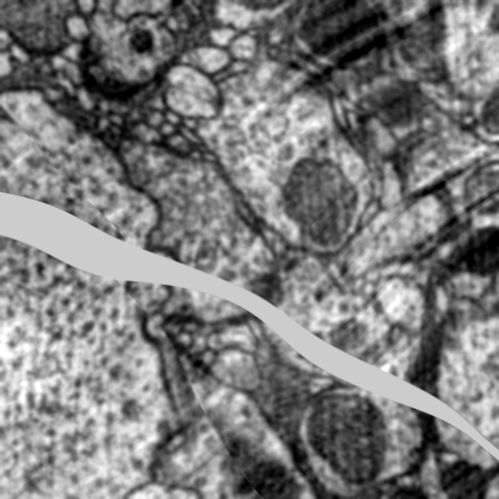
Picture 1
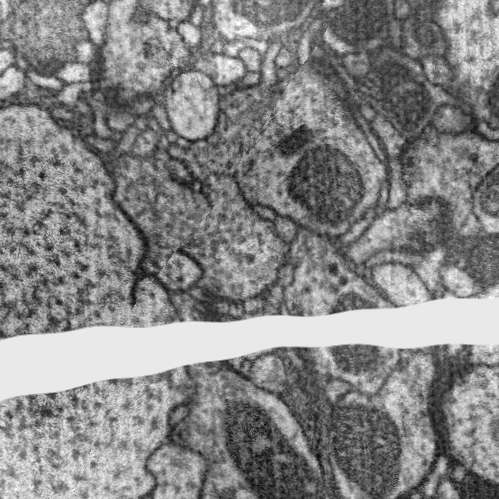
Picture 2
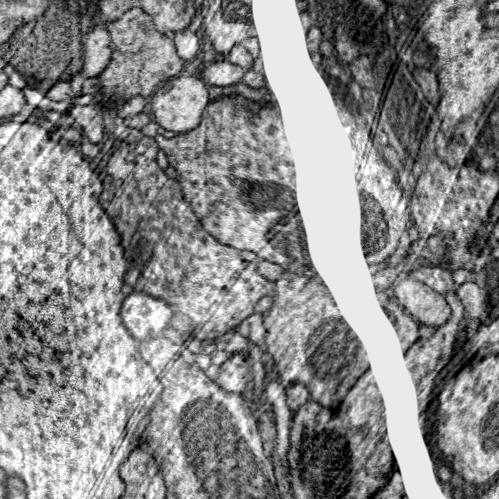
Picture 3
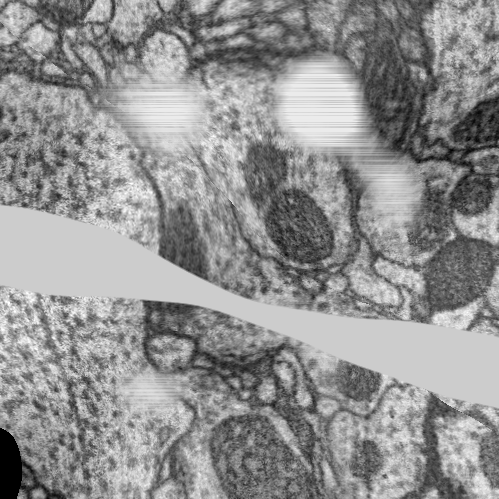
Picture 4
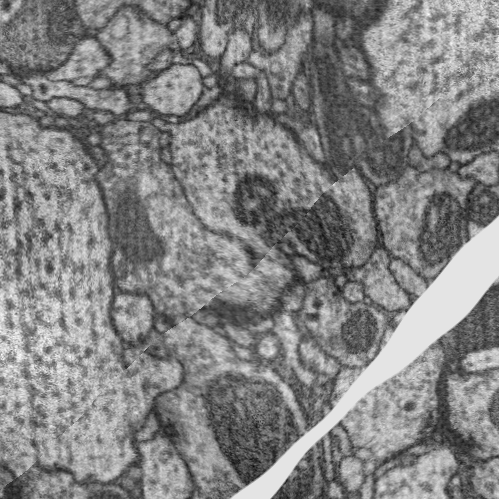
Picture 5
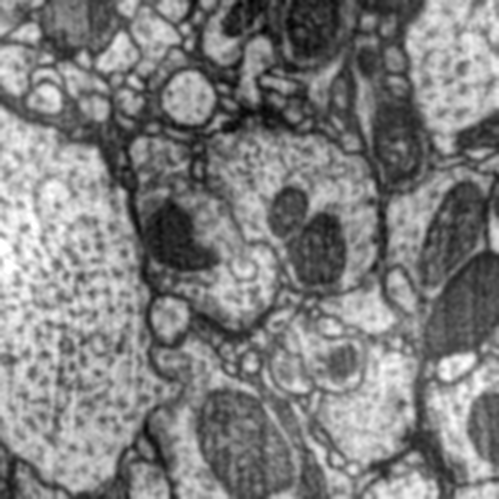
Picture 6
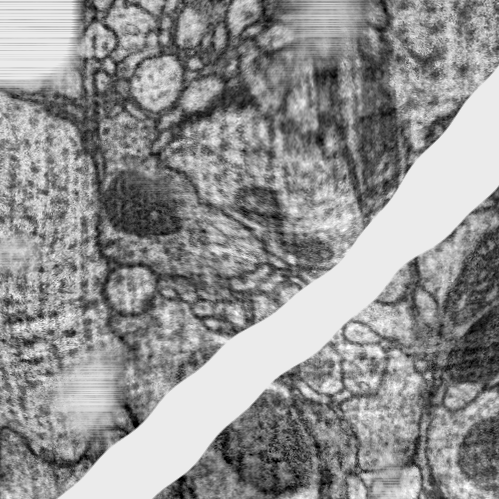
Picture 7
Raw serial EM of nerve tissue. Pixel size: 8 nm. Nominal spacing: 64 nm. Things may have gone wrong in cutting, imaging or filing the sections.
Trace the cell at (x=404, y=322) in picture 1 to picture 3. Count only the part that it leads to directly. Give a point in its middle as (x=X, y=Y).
(x=429, y=306)

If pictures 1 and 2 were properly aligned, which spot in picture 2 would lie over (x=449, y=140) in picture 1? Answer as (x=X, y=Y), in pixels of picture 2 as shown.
(x=457, y=136)

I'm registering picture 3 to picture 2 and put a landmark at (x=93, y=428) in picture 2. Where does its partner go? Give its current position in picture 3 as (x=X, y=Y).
(x=87, y=398)

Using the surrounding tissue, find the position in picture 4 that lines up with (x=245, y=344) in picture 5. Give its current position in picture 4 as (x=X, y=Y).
(x=247, y=385)

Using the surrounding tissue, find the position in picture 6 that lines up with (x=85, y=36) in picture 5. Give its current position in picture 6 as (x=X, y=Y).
(x=118, y=22)

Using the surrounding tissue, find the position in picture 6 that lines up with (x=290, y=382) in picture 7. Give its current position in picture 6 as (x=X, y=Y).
(x=257, y=381)

